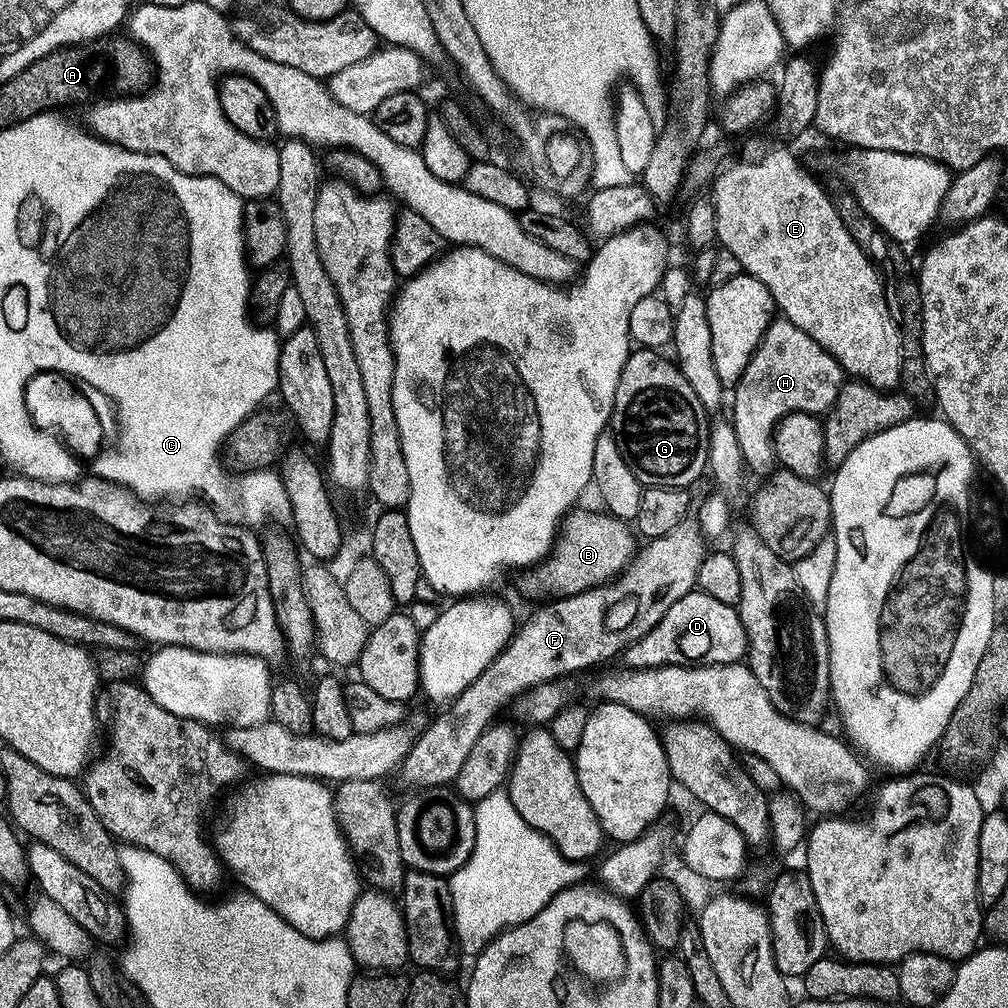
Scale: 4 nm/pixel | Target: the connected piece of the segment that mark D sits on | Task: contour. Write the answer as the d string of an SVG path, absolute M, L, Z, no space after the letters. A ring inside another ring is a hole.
M693 590L670 606L666 614L663 614L662 620L649 633L624 649L622 660L628 663L625 665L629 669L639 670L641 668L663 668L665 664L685 666L696 666L701 662L704 664L738 664L747 657L747 654L748 635L739 611L726 602L718 602L718 598L710 598L710 594Z

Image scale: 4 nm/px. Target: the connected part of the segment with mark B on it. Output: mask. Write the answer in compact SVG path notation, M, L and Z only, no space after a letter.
M581 506L569 509L557 531L557 537L539 567L536 576L520 580L520 592L530 599L559 598L582 594L585 590L614 580L627 567L638 550L633 529L608 512L594 512Z

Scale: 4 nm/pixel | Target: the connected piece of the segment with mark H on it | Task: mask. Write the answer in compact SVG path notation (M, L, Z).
M784 350L784 352L756 352L750 358L750 362L746 366L746 370L740 376L739 382L734 385L733 394L730 396L730 404L732 400L732 416L730 416L730 423L734 430L734 434L737 436L737 444L740 447L740 457L743 460L743 463L753 468L756 472L764 472L767 473L769 469L773 467L774 457L772 455L772 445L770 443L772 438L772 432L778 426L778 422L782 419L786 414L790 414L791 412L811 412L813 414L824 414L827 413L828 409L831 408L833 402L838 398L838 394L840 393L841 384L828 384L828 368L818 368L818 352L816 350Z

